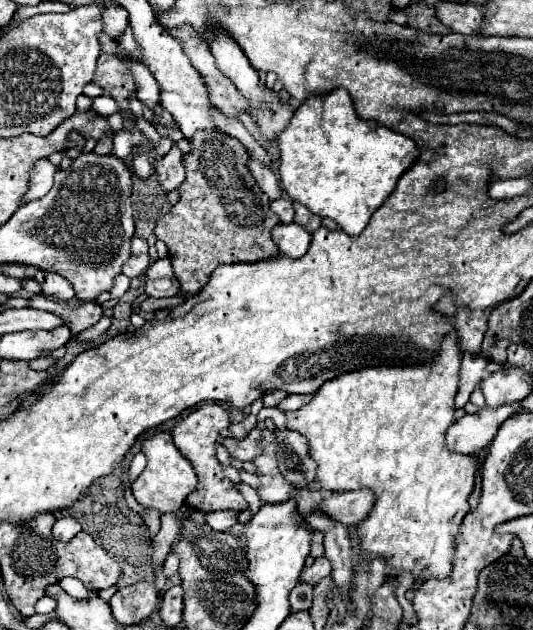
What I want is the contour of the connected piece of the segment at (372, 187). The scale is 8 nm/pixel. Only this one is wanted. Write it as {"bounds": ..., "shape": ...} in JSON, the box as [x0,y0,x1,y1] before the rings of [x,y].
{"bounds":[278,88,418,236],"shape":[[[334,88],[334,92],[308,96],[300,108],[294,112],[288,128],[284,128],[278,138],[280,148],[280,182],[290,200],[304,204],[310,212],[318,216],[332,218],[346,234],[358,236],[370,216],[378,206],[392,194],[398,178],[412,166],[418,158],[416,144],[390,128],[382,128],[382,124],[372,120],[360,120],[354,112],[352,100],[344,88]]]}

